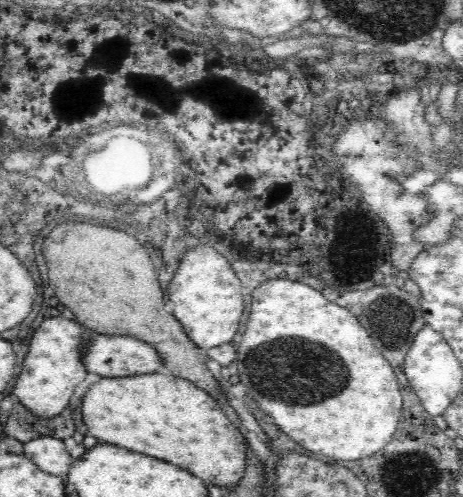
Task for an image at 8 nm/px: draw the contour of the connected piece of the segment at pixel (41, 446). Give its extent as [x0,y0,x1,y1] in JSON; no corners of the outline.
[23,436,73,476]

